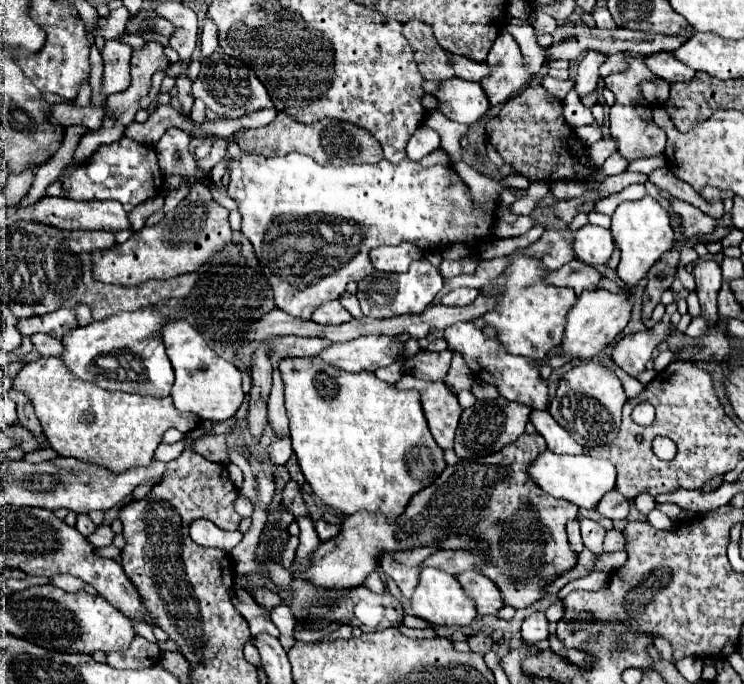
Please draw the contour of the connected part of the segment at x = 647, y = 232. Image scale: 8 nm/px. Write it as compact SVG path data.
M644 196L642 200L634 202L622 202L616 212L612 214L612 226L610 232L620 248L620 264L618 264L618 276L628 284L636 286L640 278L666 254L672 250L672 226L668 212L650 196Z

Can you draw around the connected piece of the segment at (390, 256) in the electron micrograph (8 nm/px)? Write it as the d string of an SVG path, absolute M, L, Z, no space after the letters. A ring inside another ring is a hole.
M400 242L398 246L380 246L370 250L372 266L380 272L404 272L412 260L422 258L422 250L416 250L410 242Z

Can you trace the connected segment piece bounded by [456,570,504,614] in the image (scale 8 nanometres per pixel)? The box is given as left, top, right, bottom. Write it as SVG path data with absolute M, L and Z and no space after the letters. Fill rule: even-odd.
M466 570L456 578L464 592L476 602L478 614L496 614L504 606L500 592L496 590L496 586L492 586L490 578L476 574L476 570Z

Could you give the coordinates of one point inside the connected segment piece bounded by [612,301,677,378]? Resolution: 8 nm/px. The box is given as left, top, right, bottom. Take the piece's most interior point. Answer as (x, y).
(632, 352)

